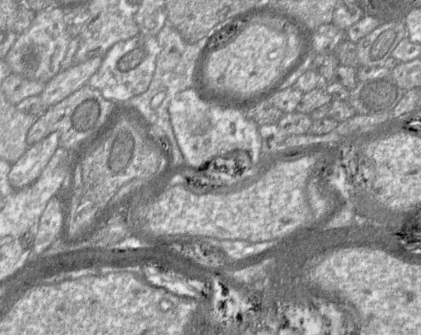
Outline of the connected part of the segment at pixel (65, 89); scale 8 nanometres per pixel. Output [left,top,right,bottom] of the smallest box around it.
[41,56,104,108]

